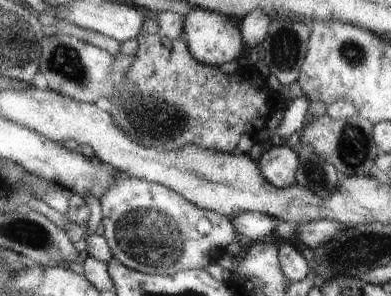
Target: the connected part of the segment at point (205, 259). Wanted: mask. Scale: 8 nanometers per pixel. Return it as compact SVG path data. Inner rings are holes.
M118 173L111 178L105 193L99 197L101 224L104 239L111 251L111 257L128 269L147 274L169 276L180 270L203 269L216 263L225 253L226 246L234 239L230 220L221 213L205 210L179 196L174 190L159 183L140 179L129 174Z

